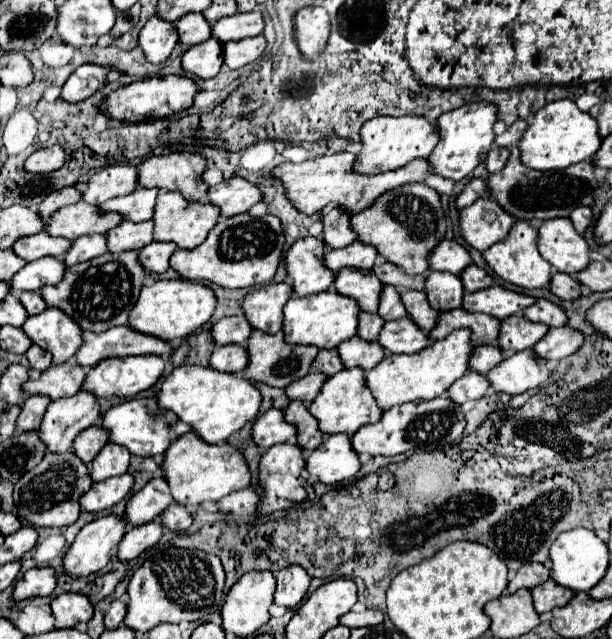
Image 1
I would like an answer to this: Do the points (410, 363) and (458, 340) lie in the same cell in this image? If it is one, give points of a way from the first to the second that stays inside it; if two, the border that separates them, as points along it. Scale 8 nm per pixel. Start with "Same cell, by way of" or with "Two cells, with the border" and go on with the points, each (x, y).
Same cell, by way of (432, 373)

